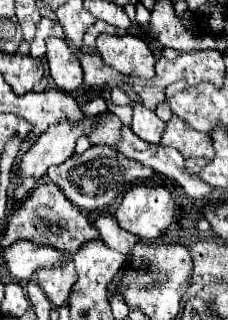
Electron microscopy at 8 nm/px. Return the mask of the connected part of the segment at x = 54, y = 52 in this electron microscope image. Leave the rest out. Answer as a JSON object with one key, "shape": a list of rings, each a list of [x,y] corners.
{"shape":[[[47,38],[49,74],[63,92],[77,92],[83,84],[83,68],[63,38]]]}

